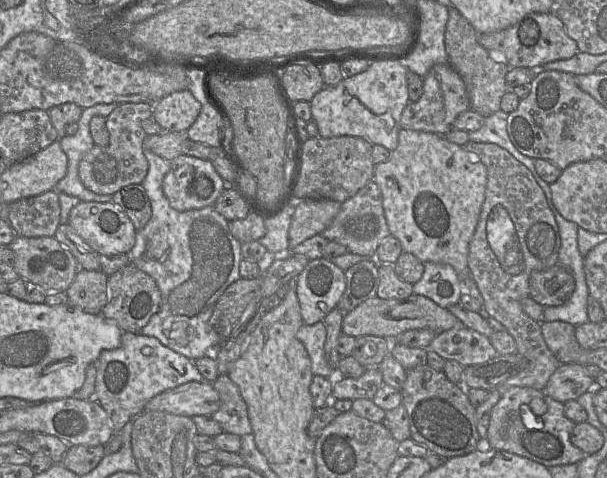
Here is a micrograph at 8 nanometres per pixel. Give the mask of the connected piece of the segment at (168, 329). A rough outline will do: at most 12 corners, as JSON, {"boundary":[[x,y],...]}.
{"boundary":[[147,148],[152,215],[127,255],[161,309],[139,333],[196,360],[241,277],[242,243],[213,206],[172,208],[172,162]]}

